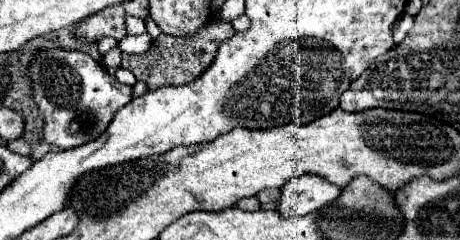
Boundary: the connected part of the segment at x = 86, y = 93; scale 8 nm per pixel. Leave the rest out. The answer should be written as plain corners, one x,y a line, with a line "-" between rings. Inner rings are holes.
40,48
38,52
34,52
30,66
28,66
28,78
30,78
30,90
32,90
32,100
44,120
44,128
42,128
42,136
48,144
60,148
60,150
68,150
68,148
76,148
80,144
86,144
90,140
94,140
96,136
100,136
106,126
110,124
114,112
128,104
132,100
132,86
126,86
122,82
116,80
116,76
110,76
104,66
100,62
96,62
92,56
88,56
86,52
80,50
64,50
64,48
56,48
56,50
48,50
48,48
-
72,124
78,124
78,128
72,128

